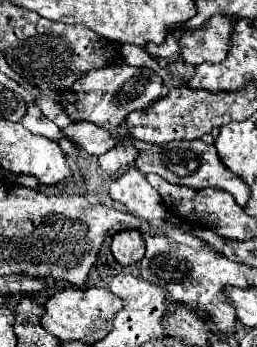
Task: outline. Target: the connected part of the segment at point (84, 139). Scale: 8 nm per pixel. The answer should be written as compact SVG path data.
M76 121L68 125L66 129L62 129L62 135L74 145L80 145L90 155L102 155L118 143L110 133L106 133L106 129L96 127L88 121Z

